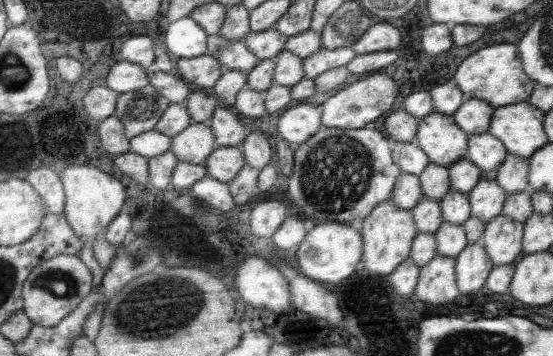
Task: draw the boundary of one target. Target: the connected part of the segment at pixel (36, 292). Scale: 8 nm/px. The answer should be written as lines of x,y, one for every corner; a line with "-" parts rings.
77,255
53,256
29,271
22,286
22,311
33,325
55,326
89,294
90,288
91,272

